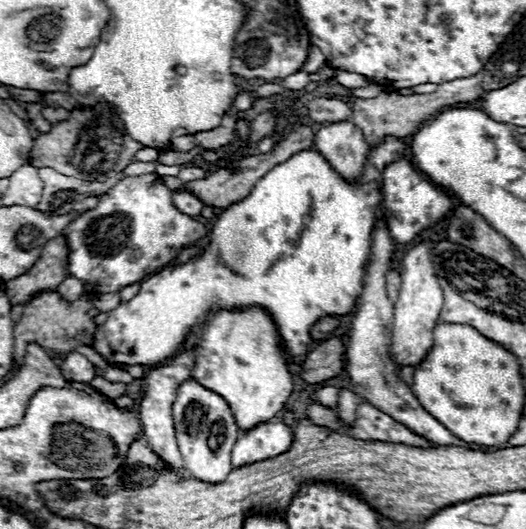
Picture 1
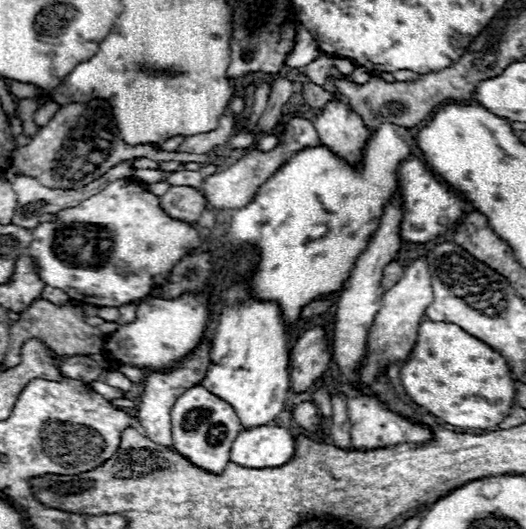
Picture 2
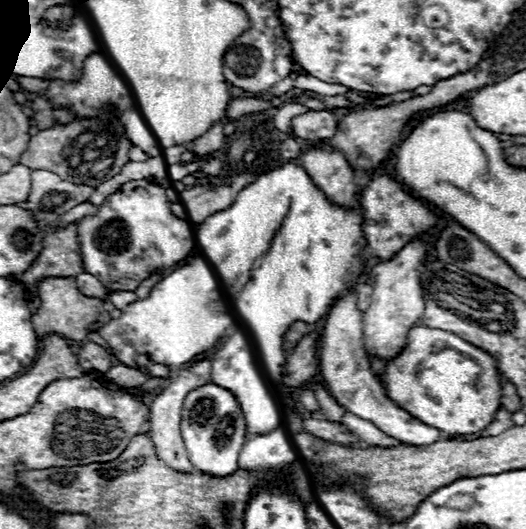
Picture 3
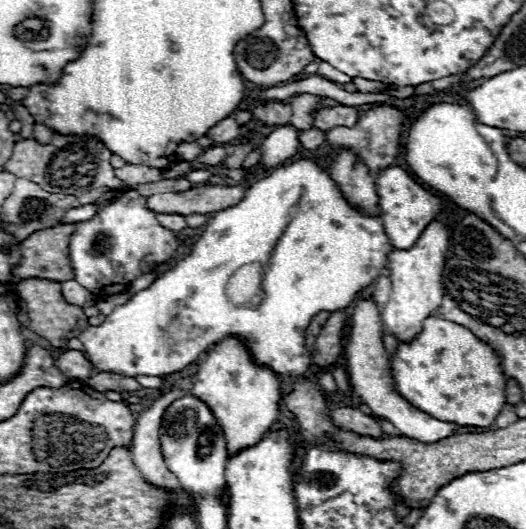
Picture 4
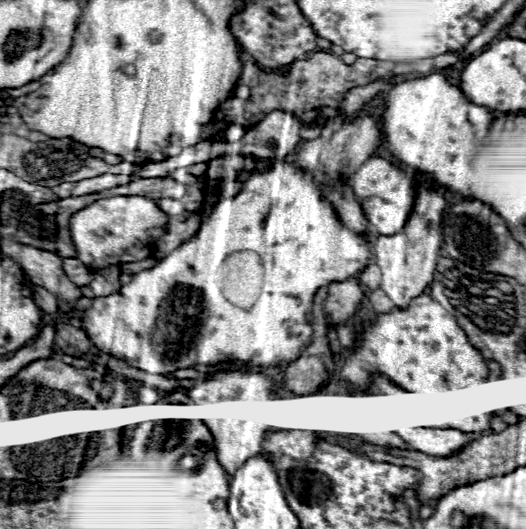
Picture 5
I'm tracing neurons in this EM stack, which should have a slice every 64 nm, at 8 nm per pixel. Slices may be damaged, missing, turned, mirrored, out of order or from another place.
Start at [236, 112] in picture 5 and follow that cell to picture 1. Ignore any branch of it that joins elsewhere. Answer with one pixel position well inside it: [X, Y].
[212, 139]

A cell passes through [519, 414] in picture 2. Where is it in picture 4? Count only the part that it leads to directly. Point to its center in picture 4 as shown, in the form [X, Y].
[508, 415]

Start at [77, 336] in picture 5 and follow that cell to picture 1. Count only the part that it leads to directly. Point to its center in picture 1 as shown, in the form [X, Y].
[76, 368]

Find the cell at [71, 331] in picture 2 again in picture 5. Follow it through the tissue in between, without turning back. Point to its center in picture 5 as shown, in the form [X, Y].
[43, 268]

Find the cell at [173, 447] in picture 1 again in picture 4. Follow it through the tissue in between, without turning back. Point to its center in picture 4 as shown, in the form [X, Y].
[148, 455]

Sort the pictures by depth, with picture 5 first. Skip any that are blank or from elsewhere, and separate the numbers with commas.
5, 4, 3, 1, 2

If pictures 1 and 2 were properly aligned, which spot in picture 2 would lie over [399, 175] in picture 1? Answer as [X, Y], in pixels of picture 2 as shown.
[408, 176]

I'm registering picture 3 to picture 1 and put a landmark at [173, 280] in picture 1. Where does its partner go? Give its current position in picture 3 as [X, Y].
[188, 286]

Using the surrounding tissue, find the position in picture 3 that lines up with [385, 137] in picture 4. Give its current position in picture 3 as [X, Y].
[368, 146]

